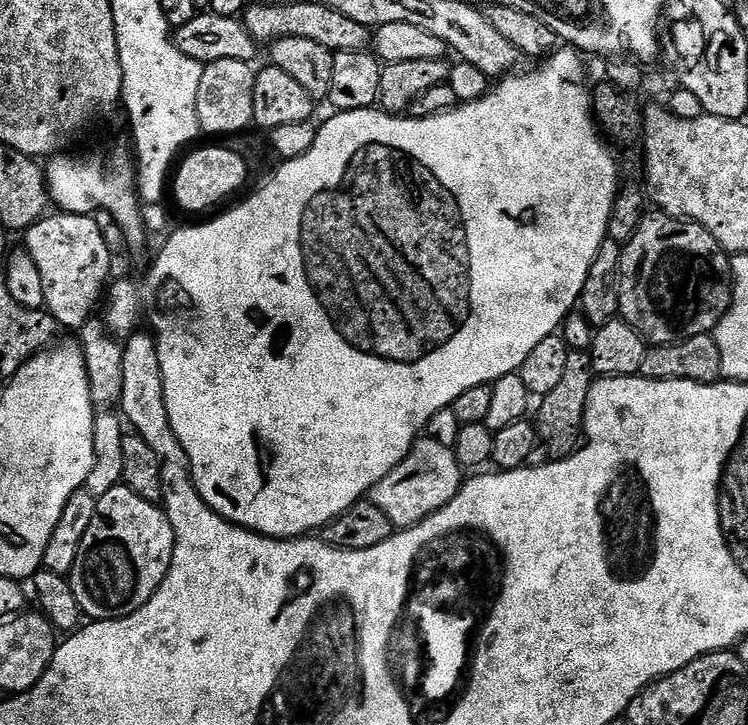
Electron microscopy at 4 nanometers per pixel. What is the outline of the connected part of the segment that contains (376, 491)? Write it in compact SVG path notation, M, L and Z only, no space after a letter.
M420 438L412 445L406 458L402 458L402 462L398 462L398 466L394 466L394 470L390 470L390 474L386 474L386 478L372 488L370 503L390 518L393 529L413 528L449 504L465 479L453 449L442 446L442 442Z

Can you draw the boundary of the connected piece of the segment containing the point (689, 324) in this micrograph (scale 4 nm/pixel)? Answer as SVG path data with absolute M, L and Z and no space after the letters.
M656 210L645 215L638 234L623 245L620 263L619 315L640 331L649 345L680 344L696 335L715 333L720 320L732 305L732 272L729 253L700 224L679 216L666 216Z

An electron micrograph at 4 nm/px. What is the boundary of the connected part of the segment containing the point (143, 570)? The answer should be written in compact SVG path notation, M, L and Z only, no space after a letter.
M123 486L102 494L96 501L94 522L90 522L90 530L82 534L82 546L78 546L78 558L74 558L74 566L68 576L74 598L78 598L78 606L85 617L89 621L121 620L146 606L158 586L168 577L175 545L172 523L160 504L152 504Z

